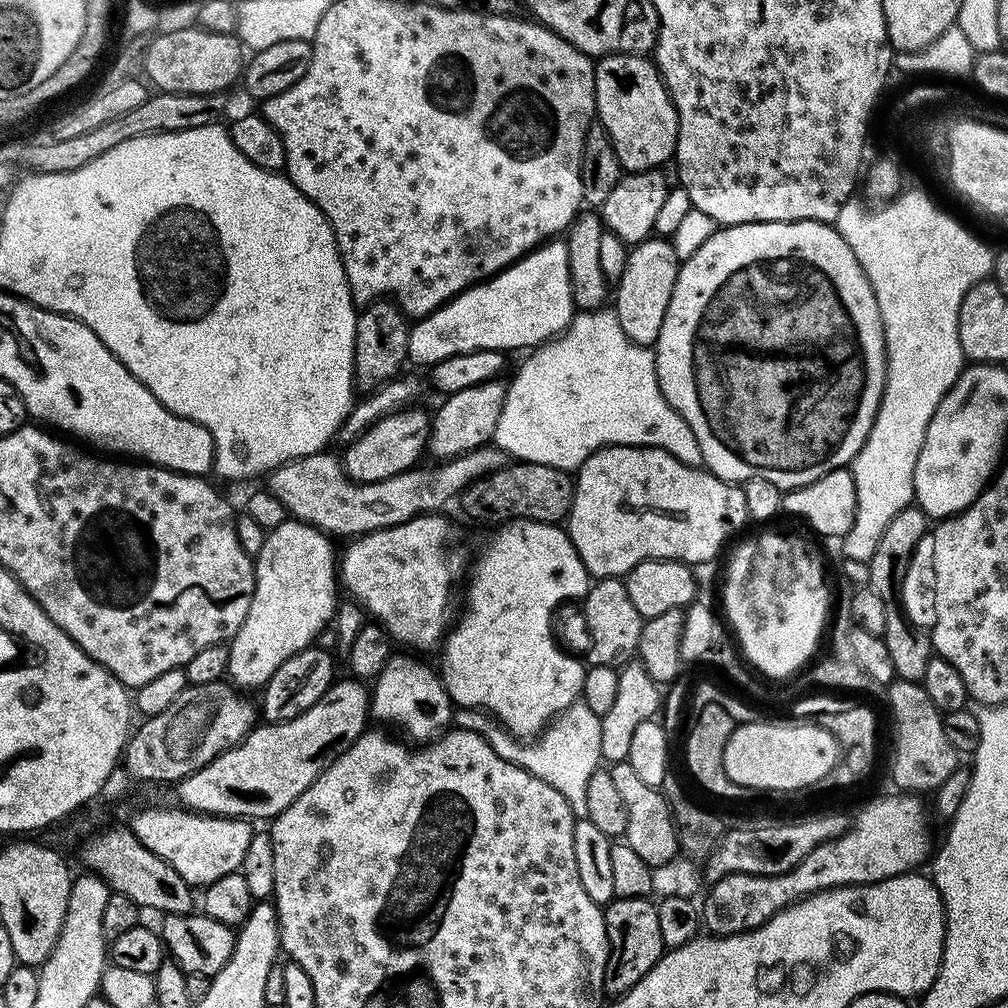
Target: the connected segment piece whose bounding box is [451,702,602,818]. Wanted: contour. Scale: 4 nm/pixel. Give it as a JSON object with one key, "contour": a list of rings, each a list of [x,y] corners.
{"contour":[[[583,702],[571,704],[531,742],[518,742],[517,737],[500,727],[487,712],[475,708],[456,708],[451,723],[457,728],[477,732],[494,750],[494,754],[498,754],[498,758],[525,768],[530,774],[554,786],[554,790],[558,790],[558,794],[566,798],[572,813],[577,818],[584,818],[586,817],[586,782],[590,782],[590,774],[594,774],[594,770],[602,764],[600,718],[601,716],[594,714],[594,710],[590,710],[590,706],[586,706]]]}

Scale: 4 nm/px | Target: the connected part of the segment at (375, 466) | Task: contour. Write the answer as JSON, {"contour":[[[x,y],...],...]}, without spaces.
{"contour":[[[412,406],[407,410],[393,412],[390,416],[383,416],[343,449],[342,463],[345,474],[357,484],[369,484],[417,467],[419,460],[416,459],[425,455],[428,446],[429,427],[429,413],[424,413],[420,406]]]}

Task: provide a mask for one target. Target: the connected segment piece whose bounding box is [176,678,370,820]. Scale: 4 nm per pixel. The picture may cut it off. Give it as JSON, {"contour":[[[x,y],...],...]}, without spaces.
{"contour":[[[337,679],[314,706],[292,720],[253,727],[240,743],[179,781],[177,801],[189,811],[204,815],[275,819],[365,732],[364,723],[370,720],[369,689],[363,688],[359,679],[347,679]]]}

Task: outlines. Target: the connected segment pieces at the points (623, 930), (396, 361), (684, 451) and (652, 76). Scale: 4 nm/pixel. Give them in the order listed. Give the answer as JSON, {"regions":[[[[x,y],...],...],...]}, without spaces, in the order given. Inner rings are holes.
{"regions":[[[[647,896],[642,898],[616,898],[604,908],[608,957],[606,958],[606,978],[604,995],[608,998],[624,996],[631,988],[638,986],[650,970],[664,956],[662,929],[658,927],[656,904]]],[[[381,298],[363,305],[356,318],[356,345],[354,346],[354,384],[361,393],[367,394],[373,388],[380,387],[388,380],[395,380],[401,375],[403,364],[408,360],[408,329],[409,317],[400,311],[400,307],[391,299]]],[[[611,307],[596,308],[593,312],[577,311],[571,322],[568,323],[568,327],[559,336],[531,349],[525,356],[528,357],[525,358],[524,365],[517,370],[512,384],[510,380],[507,385],[508,393],[504,399],[502,414],[498,418],[494,437],[495,447],[503,450],[509,457],[526,464],[541,464],[542,466],[554,466],[565,470],[576,470],[586,462],[588,456],[598,451],[599,448],[607,448],[617,444],[631,444],[642,448],[661,448],[669,452],[674,458],[678,458],[683,464],[696,466],[701,463],[700,447],[698,446],[698,438],[694,438],[694,430],[690,430],[688,423],[670,407],[662,394],[660,383],[656,377],[655,351],[643,344],[635,344],[622,330],[615,311]]],[[[613,54],[595,65],[596,116],[606,130],[625,173],[659,169],[676,154],[678,114],[668,87],[647,55]]]]}

